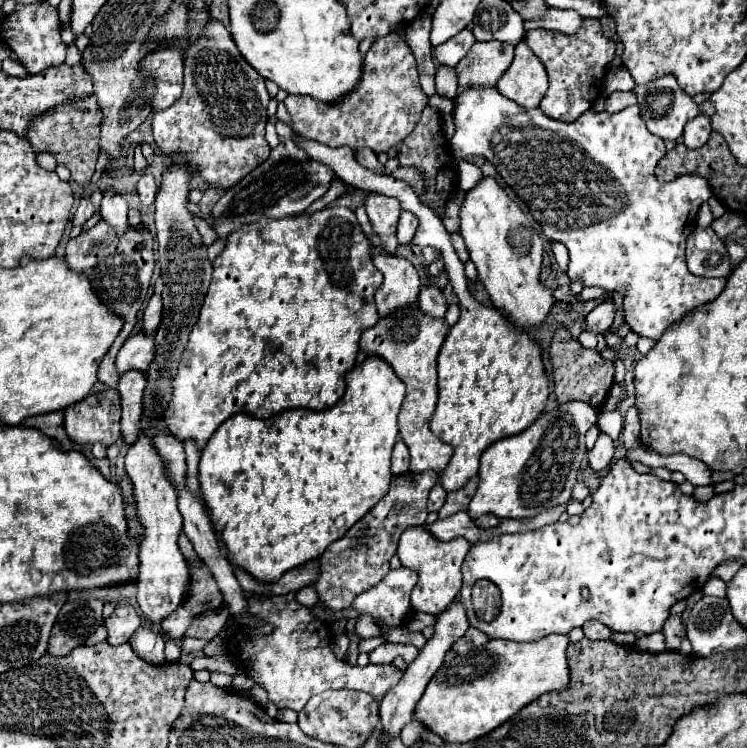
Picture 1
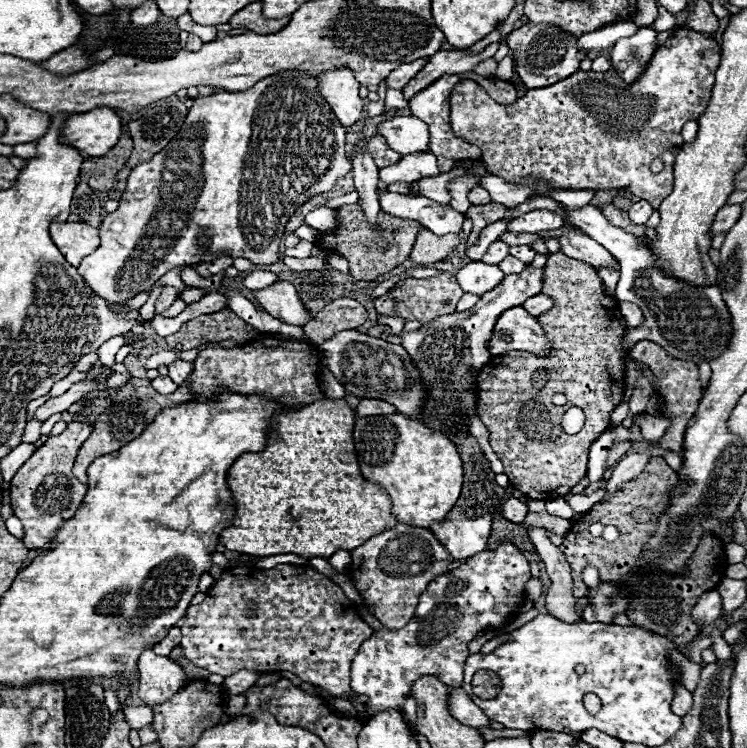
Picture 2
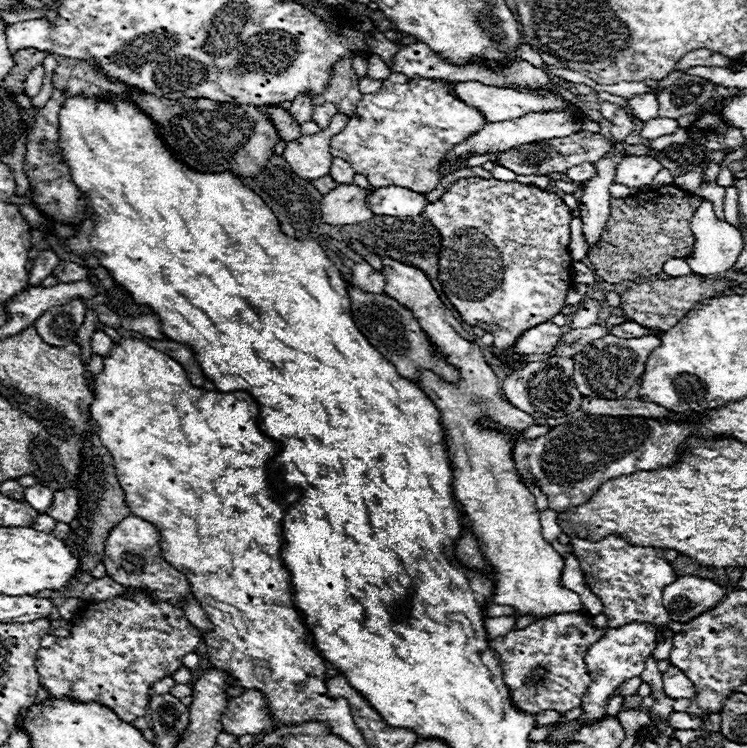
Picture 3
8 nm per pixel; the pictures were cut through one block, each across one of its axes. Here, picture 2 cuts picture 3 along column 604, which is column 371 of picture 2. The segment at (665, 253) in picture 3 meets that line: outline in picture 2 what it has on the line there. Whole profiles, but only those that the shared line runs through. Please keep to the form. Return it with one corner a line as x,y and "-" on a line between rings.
360,202
346,204
336,210
336,230
332,234
320,234
320,240
316,242
320,248
340,254
350,264
350,276
354,276
360,282
374,282
378,276
388,274
396,266
400,266
414,246
416,234
422,228
418,222
408,222
406,218
392,218
390,214
380,212
376,220
378,228
372,228
372,224
364,218
364,210

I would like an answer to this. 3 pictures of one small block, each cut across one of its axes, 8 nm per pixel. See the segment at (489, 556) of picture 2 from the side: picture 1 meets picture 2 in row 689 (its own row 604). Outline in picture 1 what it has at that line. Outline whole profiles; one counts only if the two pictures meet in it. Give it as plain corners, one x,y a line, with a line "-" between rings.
408,568
390,570
384,582
360,594
352,602
352,608
358,612
358,616
362,616
364,612
370,614
378,626
388,628
404,626
412,612
410,592
412,586
416,586
416,582
418,574

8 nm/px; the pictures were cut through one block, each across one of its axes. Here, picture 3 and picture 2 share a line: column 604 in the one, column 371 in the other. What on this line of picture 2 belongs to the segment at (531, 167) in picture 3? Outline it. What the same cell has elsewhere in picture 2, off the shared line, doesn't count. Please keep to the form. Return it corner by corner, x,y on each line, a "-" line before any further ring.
382,136
366,138
366,140
364,140
364,144
366,144
368,152
372,154
372,158
374,158
374,162
376,162
376,166
378,166
378,168
392,166
392,164
400,162
400,158
402,158
398,152
394,152
394,150
390,150
390,148
388,148
388,144
386,144
386,140
384,140

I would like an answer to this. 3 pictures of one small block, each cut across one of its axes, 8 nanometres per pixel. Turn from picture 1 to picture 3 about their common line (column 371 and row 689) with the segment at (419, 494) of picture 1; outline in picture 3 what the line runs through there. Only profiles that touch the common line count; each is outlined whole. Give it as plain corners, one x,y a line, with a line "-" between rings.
570,612
554,614
522,630
512,630
502,638
492,638
490,646
502,660
504,682
512,692
514,704
528,714
538,714
542,710
558,710
564,714
578,708
590,688
590,672
584,656
606,630
608,628
596,628
590,614

